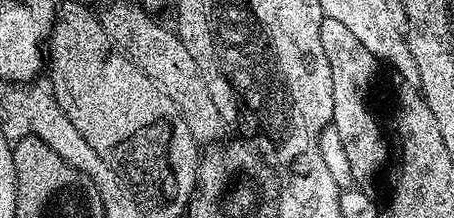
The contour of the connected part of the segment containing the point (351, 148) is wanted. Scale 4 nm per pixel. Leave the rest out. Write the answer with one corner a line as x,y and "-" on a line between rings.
325,17
319,28
319,40
323,40
323,52
327,52
327,64
331,64
331,92
333,93
333,121
331,125
339,132
343,140
343,149
347,152
347,161
351,164
351,176
354,187
369,194
377,182
377,173
385,162
389,150
385,147
385,138
381,135
381,126
373,119
365,97
369,94
369,85
373,82
373,73
379,66
363,44
339,20

